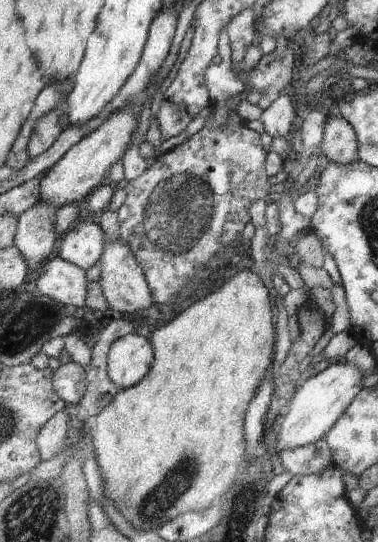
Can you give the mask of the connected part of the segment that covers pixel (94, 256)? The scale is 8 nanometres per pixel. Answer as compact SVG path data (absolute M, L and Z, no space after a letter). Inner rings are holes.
M90 218L78 221L61 240L59 256L85 271L99 262L107 243L104 231Z

